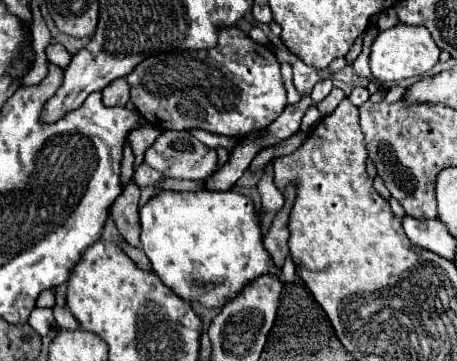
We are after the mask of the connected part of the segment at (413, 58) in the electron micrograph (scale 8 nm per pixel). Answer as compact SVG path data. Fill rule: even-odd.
M397 24L385 32L381 32L373 44L371 44L371 54L369 54L369 66L371 72L377 80L381 82L399 82L411 76L421 76L427 74L439 60L439 48L429 36L429 30L421 26L405 26Z

